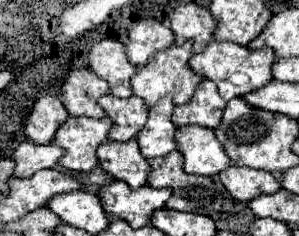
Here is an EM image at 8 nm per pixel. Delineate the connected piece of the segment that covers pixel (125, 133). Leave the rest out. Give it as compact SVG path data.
M107 94L107 96L103 96L103 100L99 100L99 104L103 106L105 114L115 122L111 140L127 142L127 140L135 138L139 134L139 130L143 128L143 124L147 122L149 108L143 102L143 98L139 100L139 96L117 98L113 94Z

